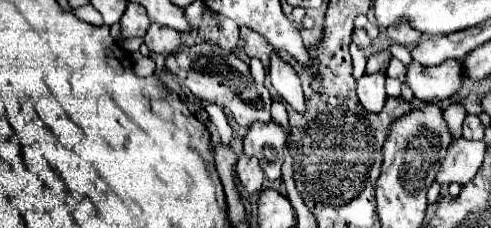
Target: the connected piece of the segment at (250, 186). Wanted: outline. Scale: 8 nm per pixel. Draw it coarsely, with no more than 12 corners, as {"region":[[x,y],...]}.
{"region":[[240,155],[234,167],[238,179],[250,195],[264,183],[258,159]]}

